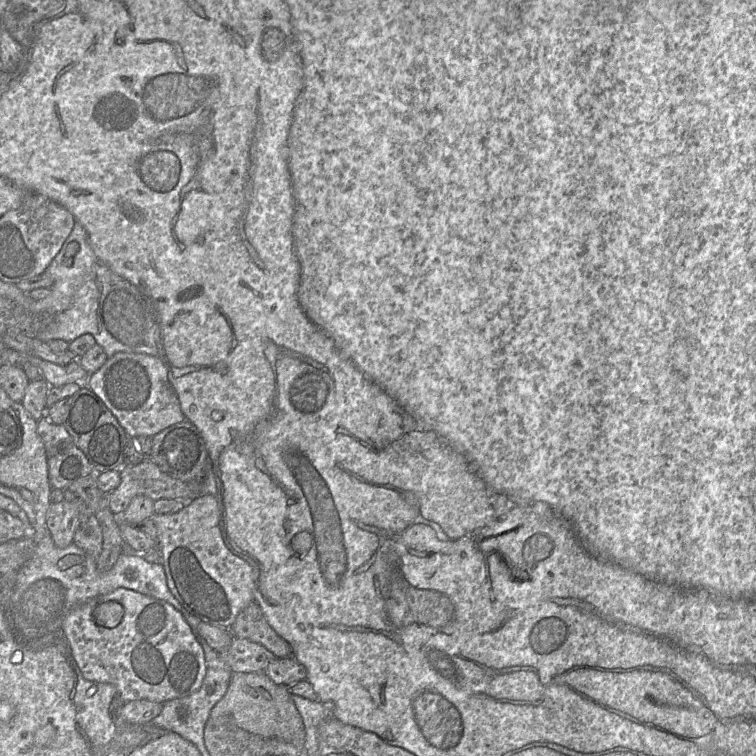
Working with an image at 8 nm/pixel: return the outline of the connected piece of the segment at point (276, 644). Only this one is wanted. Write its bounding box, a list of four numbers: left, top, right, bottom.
[228,602,292,658]

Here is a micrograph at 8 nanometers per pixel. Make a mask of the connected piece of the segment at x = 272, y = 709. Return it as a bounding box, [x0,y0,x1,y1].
[210,672,304,745]

